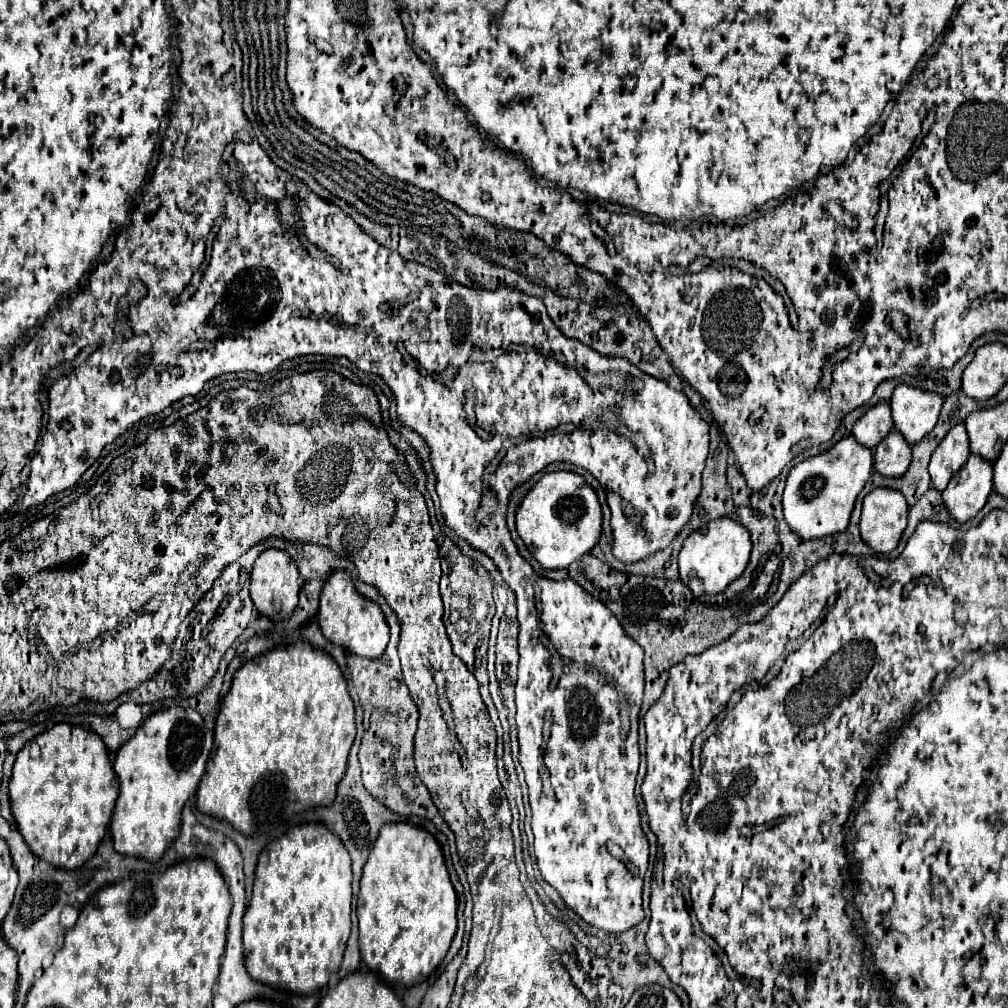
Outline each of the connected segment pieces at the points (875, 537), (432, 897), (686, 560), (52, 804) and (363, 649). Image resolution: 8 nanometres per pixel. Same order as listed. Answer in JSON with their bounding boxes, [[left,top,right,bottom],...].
[[860,488,908,552],[358,822,456,986],[678,518,752,596],[8,722,118,870],[318,570,390,660]]

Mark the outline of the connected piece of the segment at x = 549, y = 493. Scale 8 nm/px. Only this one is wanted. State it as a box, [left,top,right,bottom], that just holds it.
[516,470,602,568]

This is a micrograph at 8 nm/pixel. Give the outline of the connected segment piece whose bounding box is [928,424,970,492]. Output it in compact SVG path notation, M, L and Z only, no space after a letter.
M956 424L950 428L950 432L944 436L944 440L938 444L938 448L932 454L930 460L930 476L932 476L932 486L936 490L944 490L950 482L950 478L966 464L970 456L970 446L968 446L968 434L964 424Z

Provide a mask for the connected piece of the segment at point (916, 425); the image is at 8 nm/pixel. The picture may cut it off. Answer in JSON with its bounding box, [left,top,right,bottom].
[890,384,944,444]

